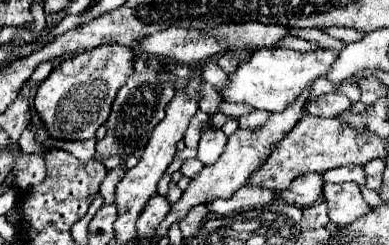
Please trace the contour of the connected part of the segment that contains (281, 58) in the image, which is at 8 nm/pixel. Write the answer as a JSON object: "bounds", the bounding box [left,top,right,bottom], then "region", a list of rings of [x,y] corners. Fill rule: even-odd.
{"bounds":[220,48,338,112],"region":[[[286,48],[258,50],[242,66],[238,66],[232,76],[228,76],[230,84],[228,88],[220,90],[220,94],[228,102],[246,102],[258,110],[282,112],[290,104],[294,104],[296,98],[306,88],[310,88],[314,80],[326,78],[336,58],[338,58],[336,50],[324,50],[324,48],[314,50],[314,52],[296,52],[296,50],[286,50]]]}

